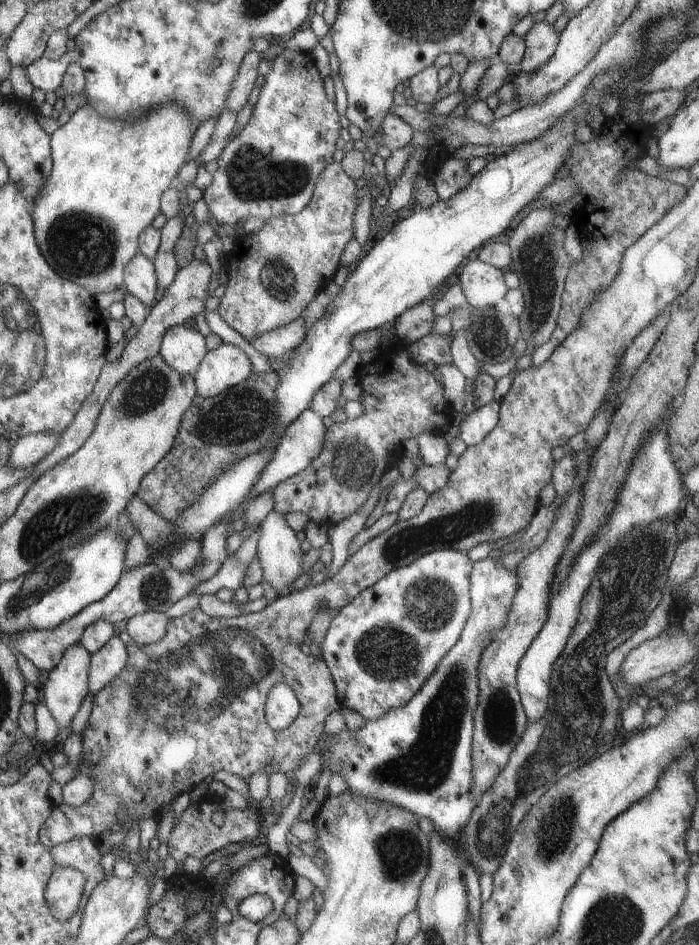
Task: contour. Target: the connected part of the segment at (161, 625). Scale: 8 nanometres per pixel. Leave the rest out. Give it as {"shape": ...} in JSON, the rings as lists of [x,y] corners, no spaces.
{"shape":[[[160,612],[139,613],[126,622],[126,632],[134,643],[150,645],[166,635],[168,620],[166,614]]]}

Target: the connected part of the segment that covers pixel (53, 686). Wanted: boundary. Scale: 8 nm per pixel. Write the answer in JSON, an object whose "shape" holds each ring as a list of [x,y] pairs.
{"shape":[[[72,644],[63,653],[60,663],[54,668],[46,684],[40,686],[41,702],[46,704],[50,714],[54,716],[58,730],[63,730],[71,726],[71,723],[80,707],[82,701],[88,695],[88,674],[90,669],[91,655],[82,644]]]}

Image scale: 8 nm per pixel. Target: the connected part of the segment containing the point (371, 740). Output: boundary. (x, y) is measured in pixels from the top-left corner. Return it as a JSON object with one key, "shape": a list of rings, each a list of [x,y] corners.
{"shape":[[[488,556],[473,562],[470,576],[470,597],[472,614],[462,630],[460,640],[452,650],[440,660],[438,668],[422,689],[406,706],[388,710],[382,718],[367,721],[360,730],[350,732],[344,728],[336,736],[328,736],[328,744],[321,743],[320,753],[329,752],[329,769],[340,772],[346,780],[347,791],[370,800],[386,802],[390,806],[404,808],[416,817],[426,817],[432,821],[432,832],[438,832],[450,844],[463,846],[463,832],[476,807],[476,800],[469,793],[472,782],[472,742],[474,714],[478,705],[478,660],[498,630],[504,626],[508,608],[518,590],[515,572],[506,570],[500,559]]]}

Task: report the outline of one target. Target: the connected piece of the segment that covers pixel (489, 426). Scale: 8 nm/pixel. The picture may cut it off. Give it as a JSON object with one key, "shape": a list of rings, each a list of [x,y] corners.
{"shape":[[[492,401],[465,416],[460,426],[459,438],[467,446],[474,446],[482,442],[498,424],[499,409],[499,402]]]}

